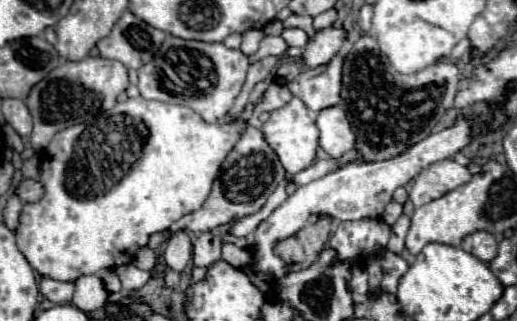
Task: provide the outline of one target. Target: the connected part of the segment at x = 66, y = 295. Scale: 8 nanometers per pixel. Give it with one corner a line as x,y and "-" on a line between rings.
43,276
39,282
39,292
53,304
69,304
73,298
73,290
75,290
73,282
59,282
47,276

